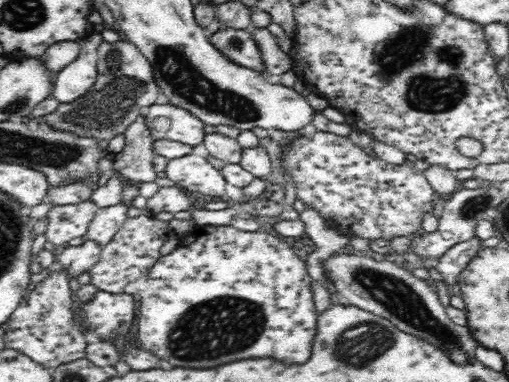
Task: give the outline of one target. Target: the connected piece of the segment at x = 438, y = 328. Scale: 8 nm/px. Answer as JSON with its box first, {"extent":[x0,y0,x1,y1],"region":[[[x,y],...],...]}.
{"extent":[324,254,480,364],"region":[[[335,254],[328,257],[324,261],[324,268],[326,269],[327,278],[332,283],[332,290],[345,295],[349,299],[349,303],[353,306],[360,307],[373,315],[385,317],[389,319],[397,329],[421,337],[425,341],[429,341],[431,345],[437,345],[437,349],[445,349],[445,353],[449,355],[449,359],[453,363],[468,364],[475,359],[475,349],[479,347],[480,343],[472,334],[468,327],[461,327],[456,325],[445,314],[445,307],[439,302],[437,291],[433,288],[428,280],[421,280],[414,277],[410,270],[403,269],[389,260],[376,261],[372,257],[364,254]]]}

